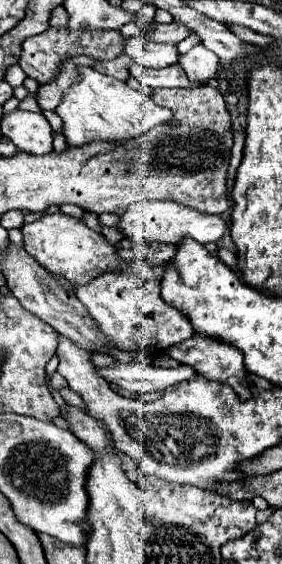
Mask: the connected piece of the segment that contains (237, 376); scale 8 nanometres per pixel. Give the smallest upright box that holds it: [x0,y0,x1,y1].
[167,333,251,399]

